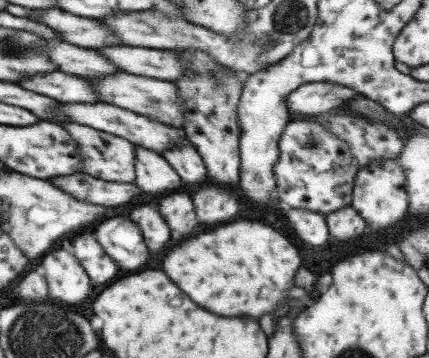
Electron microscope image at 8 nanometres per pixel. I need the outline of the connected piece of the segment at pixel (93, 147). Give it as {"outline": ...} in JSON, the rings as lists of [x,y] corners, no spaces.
{"outline":[[[59,123],[59,127],[63,127],[71,139],[77,143],[77,157],[81,159],[81,171],[103,179],[103,181],[117,181],[117,183],[131,183],[133,181],[133,145],[125,139],[95,131],[91,127],[83,127],[83,125],[75,125],[75,123]]]}

